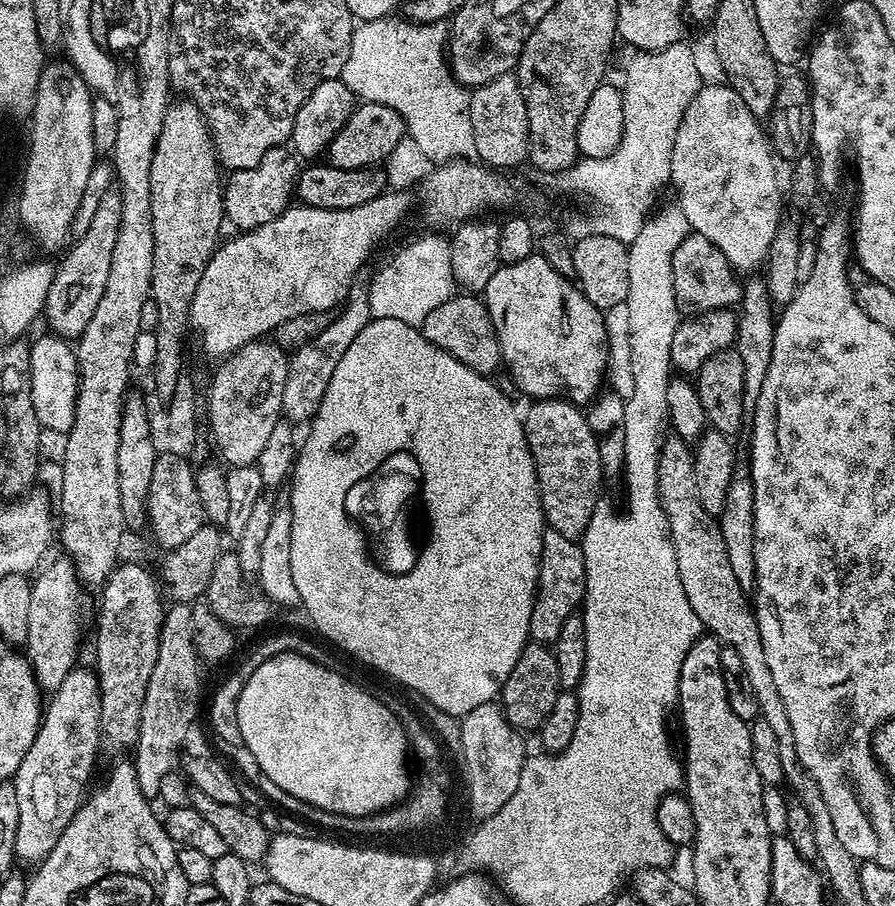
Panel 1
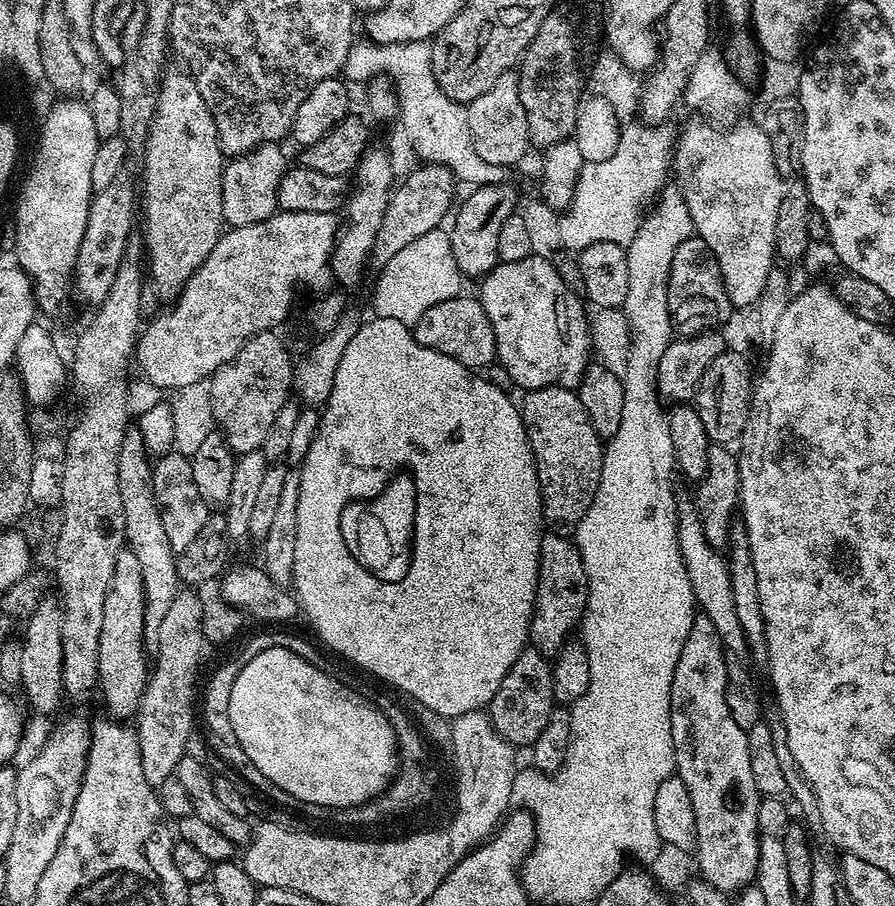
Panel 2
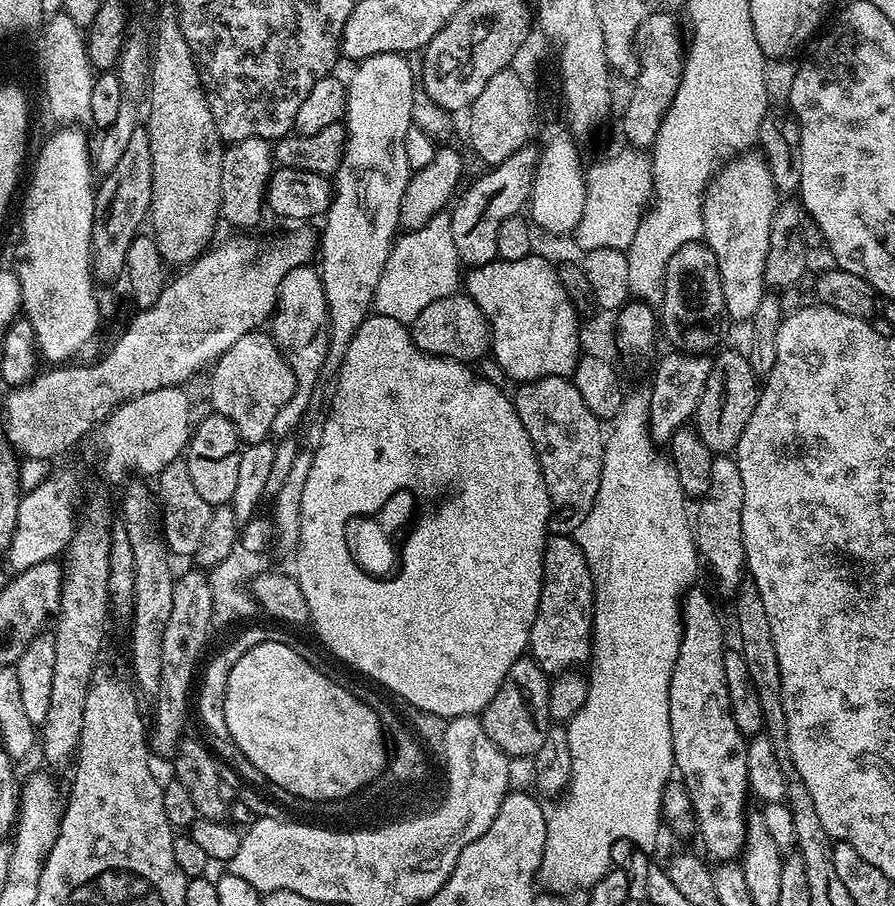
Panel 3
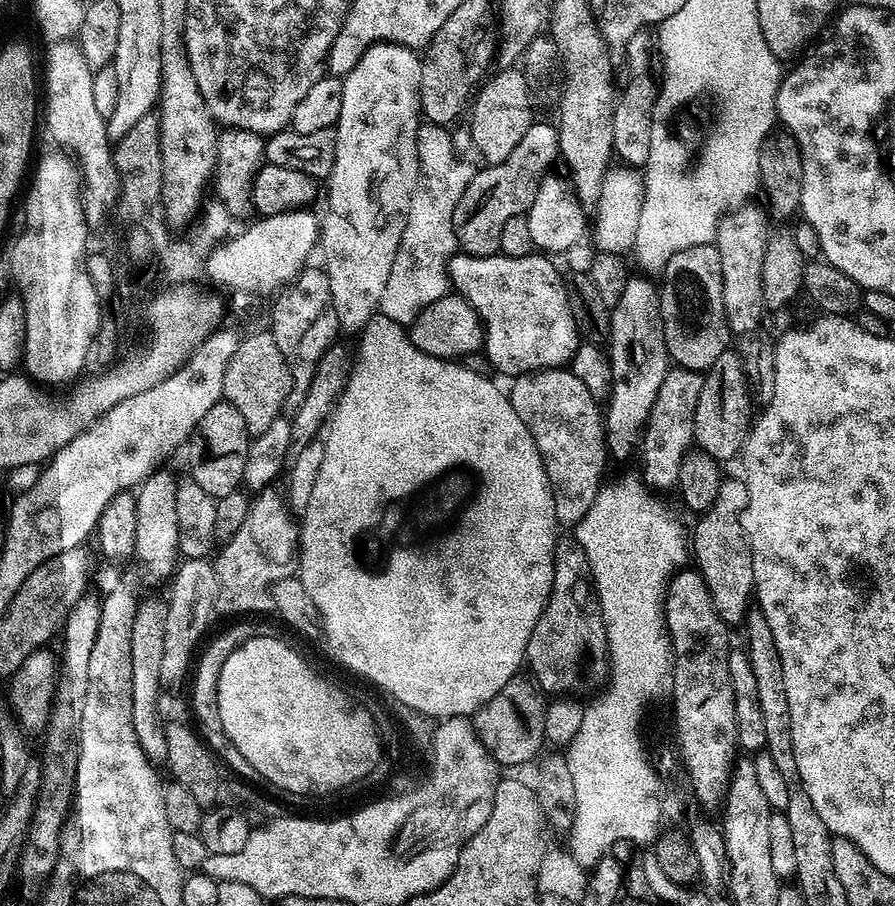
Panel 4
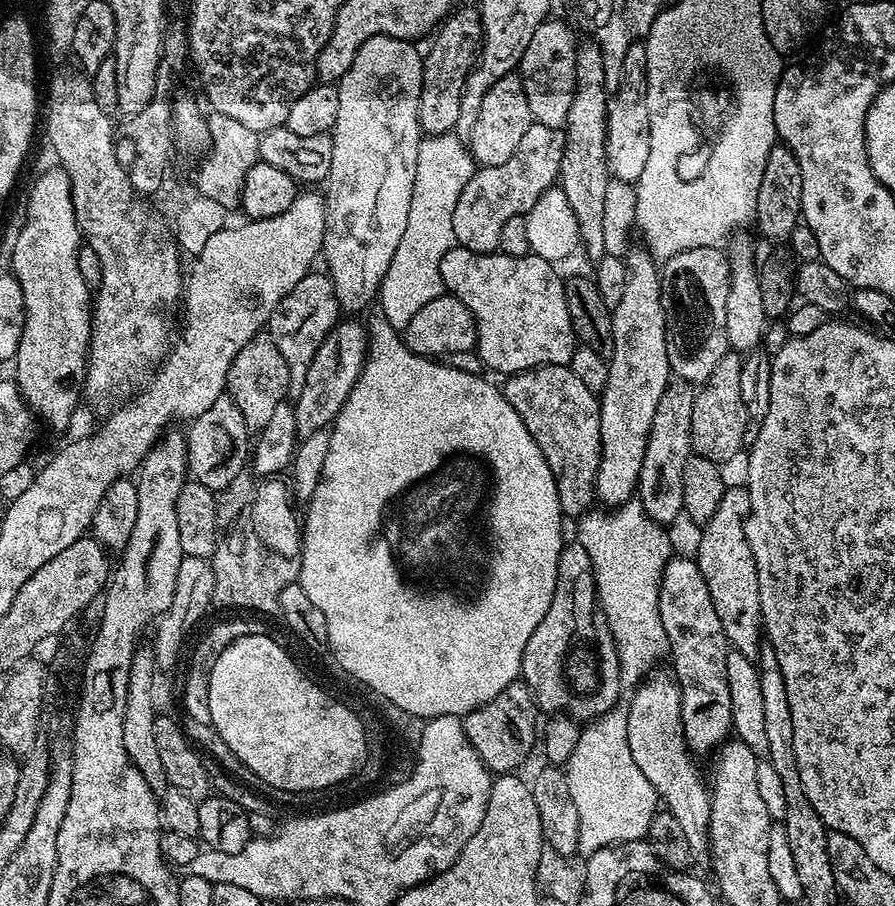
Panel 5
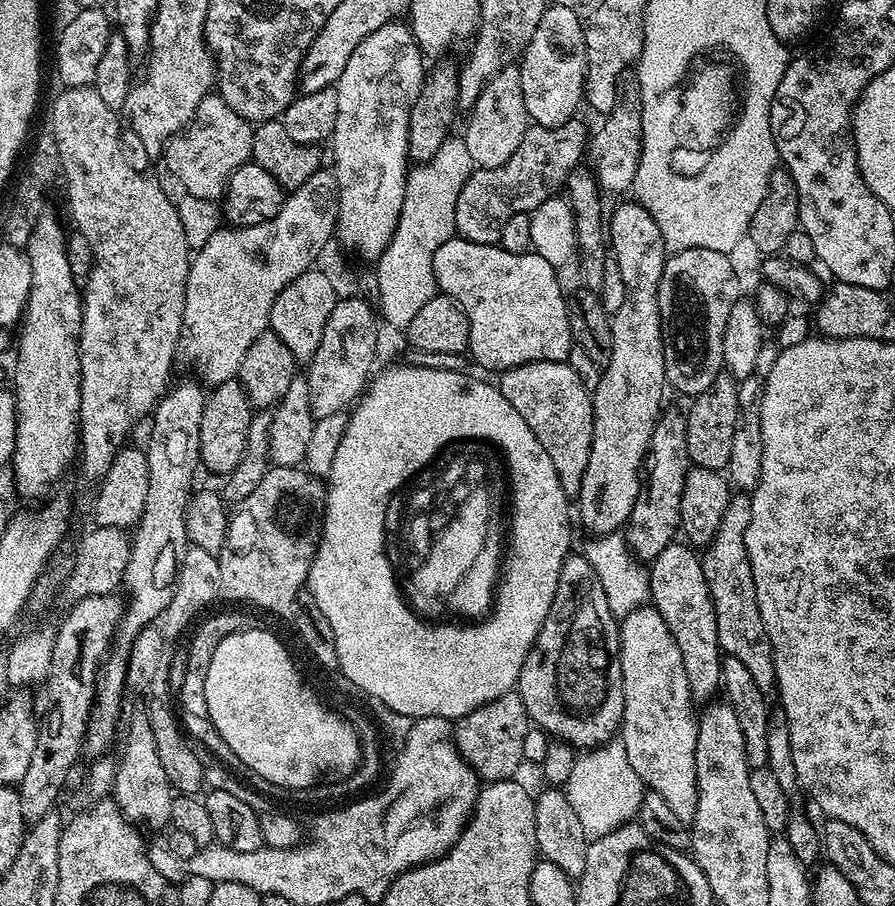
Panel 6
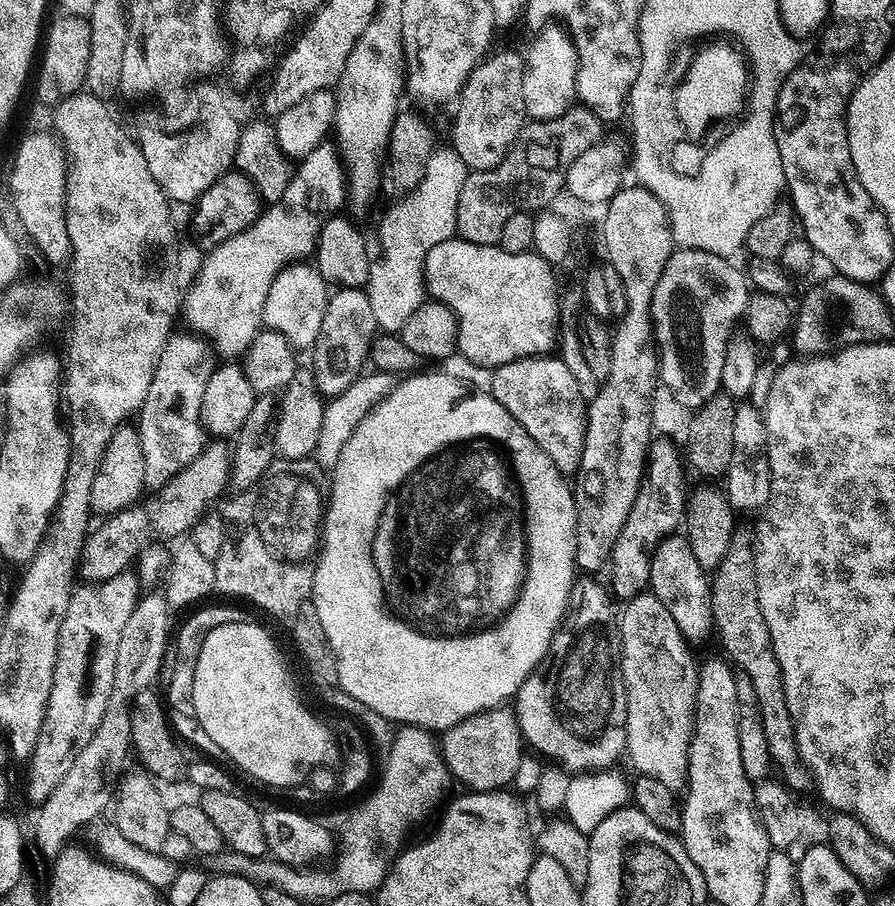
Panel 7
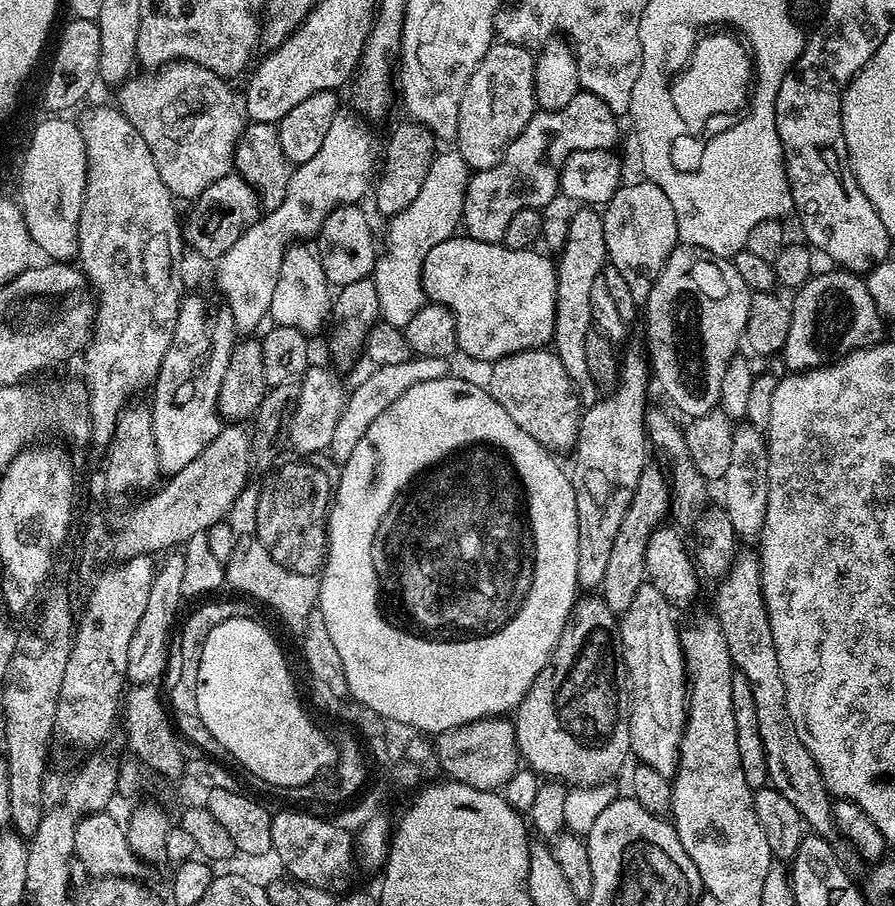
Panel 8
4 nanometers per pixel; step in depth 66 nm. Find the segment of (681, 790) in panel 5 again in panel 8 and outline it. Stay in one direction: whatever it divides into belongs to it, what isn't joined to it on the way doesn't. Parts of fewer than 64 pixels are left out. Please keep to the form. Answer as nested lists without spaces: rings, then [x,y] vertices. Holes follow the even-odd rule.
[[[645,583],[634,594],[634,602],[619,617],[620,646],[622,649],[622,672],[626,677],[626,696],[630,701],[628,708],[628,733],[632,743],[631,755],[640,764],[645,764],[659,774],[675,777],[680,764],[680,740],[684,737],[684,723],[688,720],[688,690],[690,677],[684,666],[684,651],[680,645],[681,629],[676,628],[676,616],[672,605],[658,594],[652,584]]]

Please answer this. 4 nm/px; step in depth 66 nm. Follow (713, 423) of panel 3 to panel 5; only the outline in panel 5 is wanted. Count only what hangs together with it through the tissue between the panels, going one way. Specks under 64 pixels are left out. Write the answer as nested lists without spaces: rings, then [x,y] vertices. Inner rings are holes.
[[[730,350],[714,366],[710,378],[699,385],[694,398],[694,414],[692,415],[692,451],[702,458],[710,458],[717,462],[732,460],[741,452],[746,444],[744,431],[748,428],[750,417],[746,410],[746,402],[742,402],[742,360],[735,351]]]

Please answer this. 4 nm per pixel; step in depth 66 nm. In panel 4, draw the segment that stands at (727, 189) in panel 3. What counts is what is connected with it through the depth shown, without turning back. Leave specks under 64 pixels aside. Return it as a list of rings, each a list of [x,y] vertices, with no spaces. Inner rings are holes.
[[[740,206],[729,211],[716,227],[714,241],[718,254],[722,258],[722,306],[726,310],[729,333],[732,334],[755,333],[761,327],[760,319],[763,318],[764,312],[766,313],[766,305],[762,298],[762,254],[768,241],[769,229],[764,228],[765,213],[762,214],[758,209],[748,207]]]

